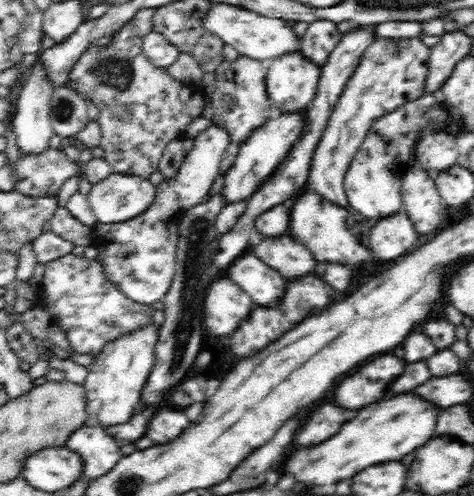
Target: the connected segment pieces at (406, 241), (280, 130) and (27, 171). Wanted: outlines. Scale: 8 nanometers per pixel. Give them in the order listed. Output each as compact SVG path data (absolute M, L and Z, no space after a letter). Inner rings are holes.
M403 211L378 220L371 227L369 246L375 259L382 262L397 261L412 250L414 240L418 238L412 222Z
M305 111L300 114L282 113L278 118L268 119L266 124L254 130L255 132L240 145L232 166L224 173L224 186L219 192L226 204L236 204L236 202L250 199L252 194L256 194L258 189L272 178L302 134L304 113Z
M49 149L40 156L20 156L14 171L18 175L16 191L36 198L56 196L66 180L82 172L82 165L71 160L64 149Z

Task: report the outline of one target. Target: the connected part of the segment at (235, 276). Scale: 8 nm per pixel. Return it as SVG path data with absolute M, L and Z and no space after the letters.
M247 251L230 264L225 274L262 308L280 306L282 298L288 292L289 283L285 278L264 264L264 261L251 251Z

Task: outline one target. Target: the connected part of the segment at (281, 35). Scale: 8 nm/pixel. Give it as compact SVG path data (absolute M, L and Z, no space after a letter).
M214 3L210 13L203 20L207 30L214 32L226 45L234 47L240 55L248 59L264 61L278 59L284 54L300 52L301 37L288 26L285 20L261 16L241 7Z

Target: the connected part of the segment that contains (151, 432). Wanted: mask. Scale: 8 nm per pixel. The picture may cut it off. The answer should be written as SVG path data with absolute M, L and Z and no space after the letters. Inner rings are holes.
M170 406L159 409L151 416L145 436L155 444L166 444L176 440L191 425L184 412L172 412Z

